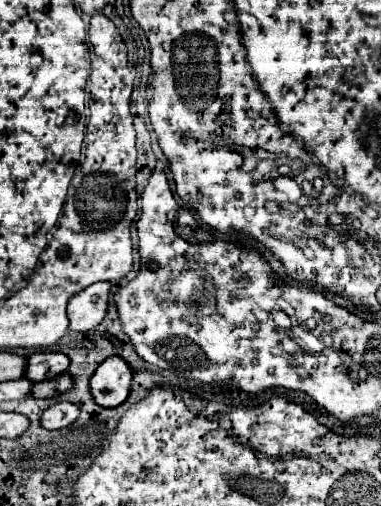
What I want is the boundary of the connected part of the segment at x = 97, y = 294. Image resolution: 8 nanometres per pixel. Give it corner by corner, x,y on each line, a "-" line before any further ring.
95,282
89,288
75,294
67,306
69,330
87,332
99,326
101,320
107,316
109,290
111,290
109,282

